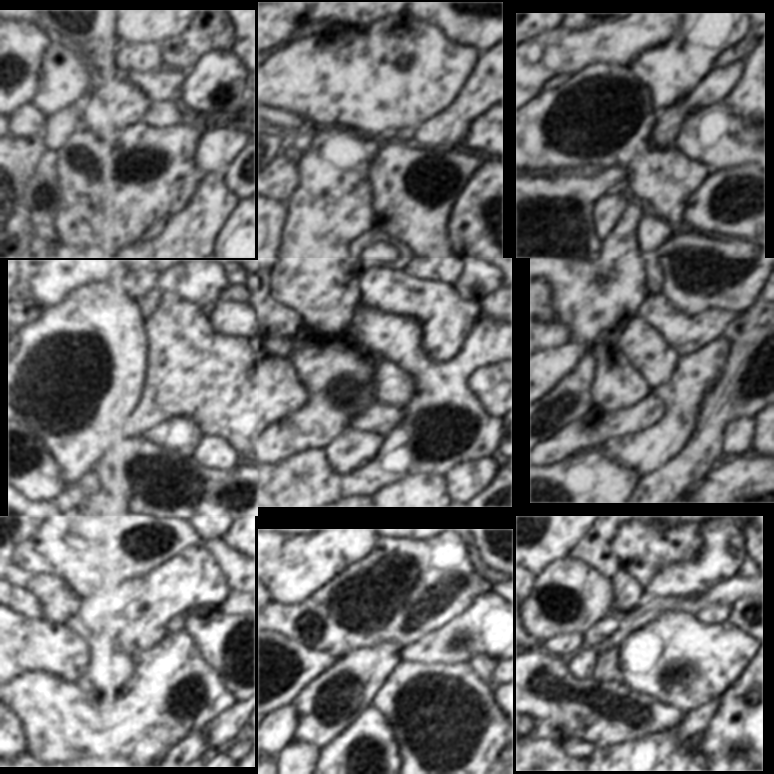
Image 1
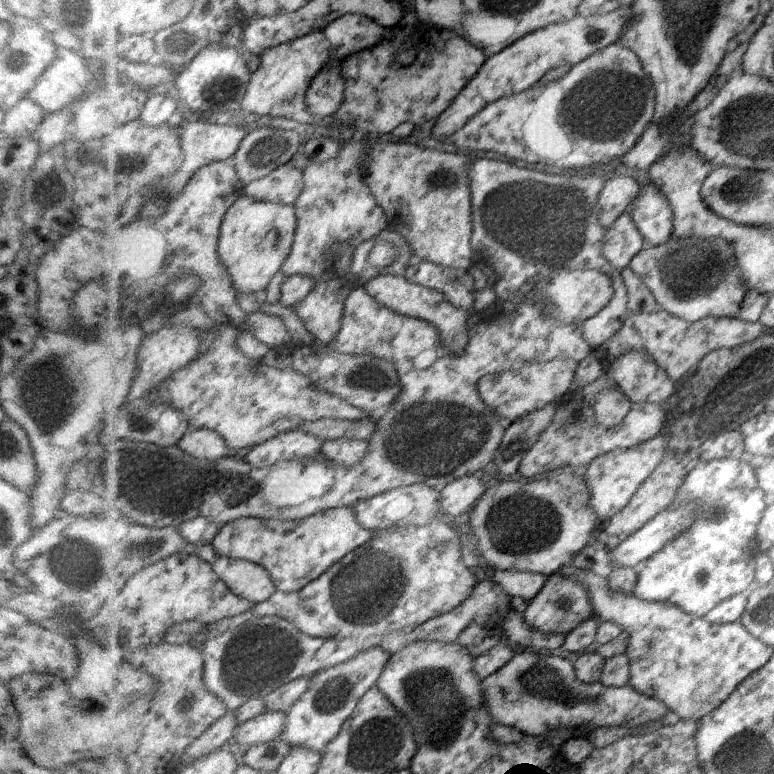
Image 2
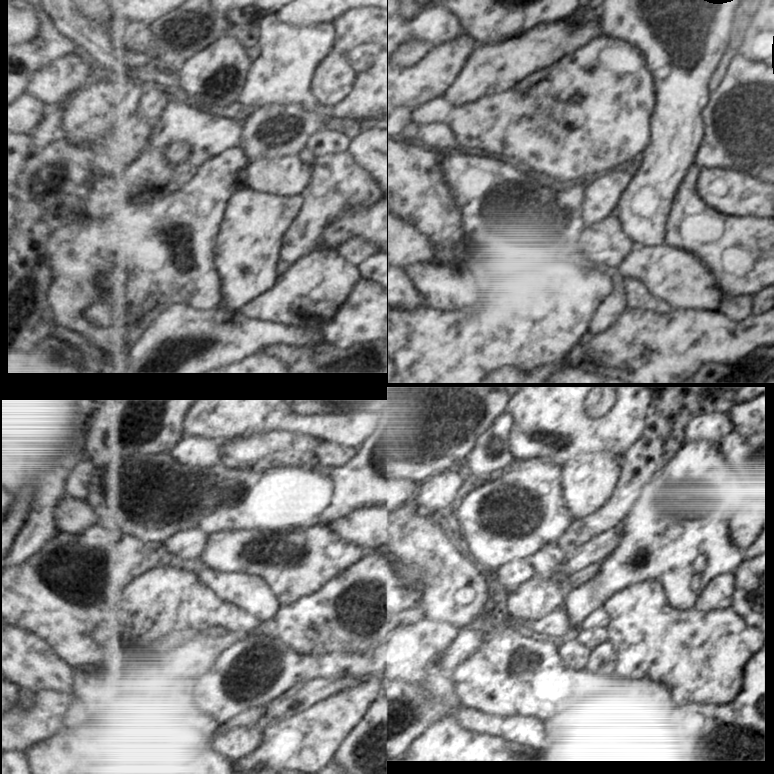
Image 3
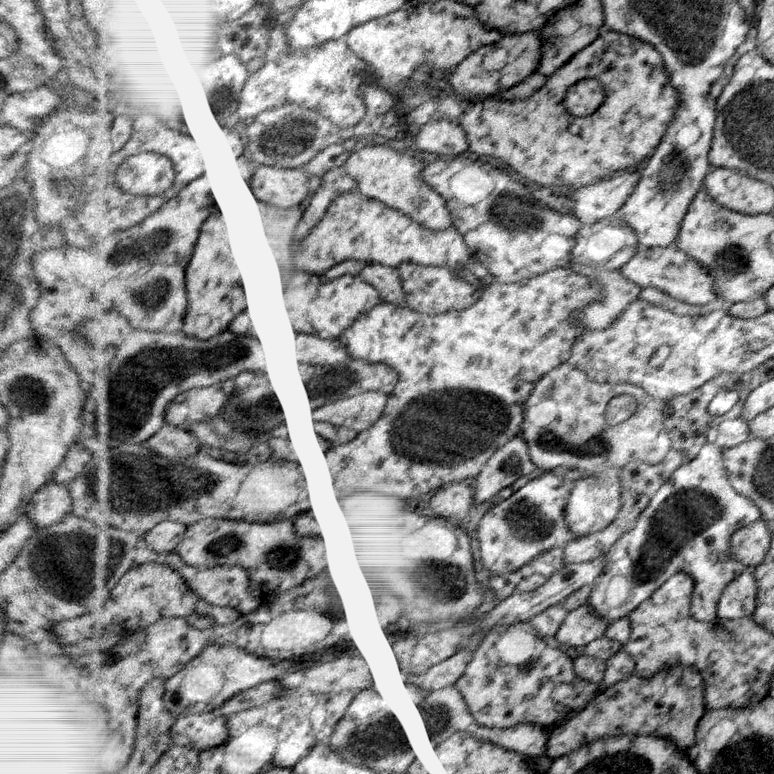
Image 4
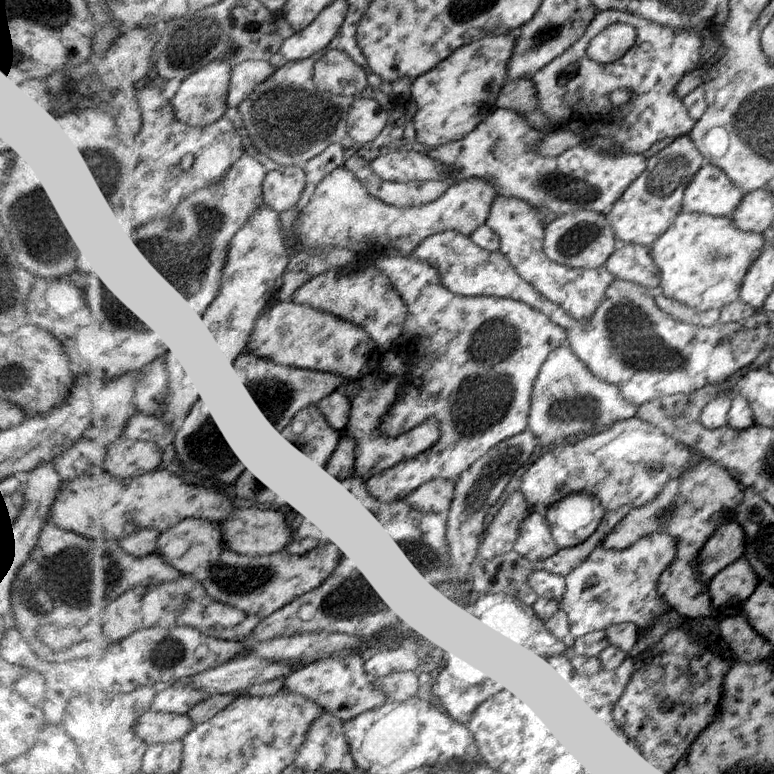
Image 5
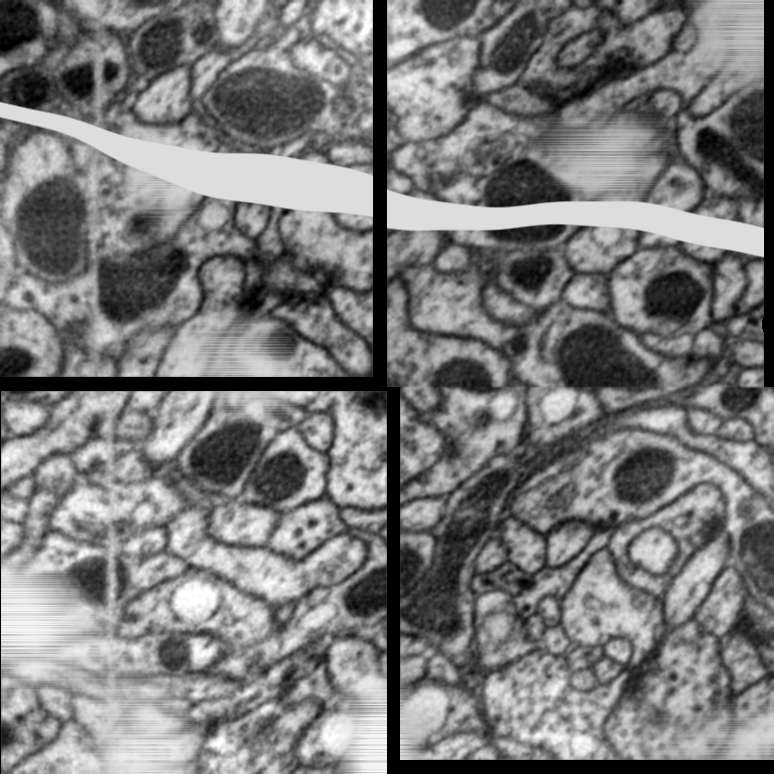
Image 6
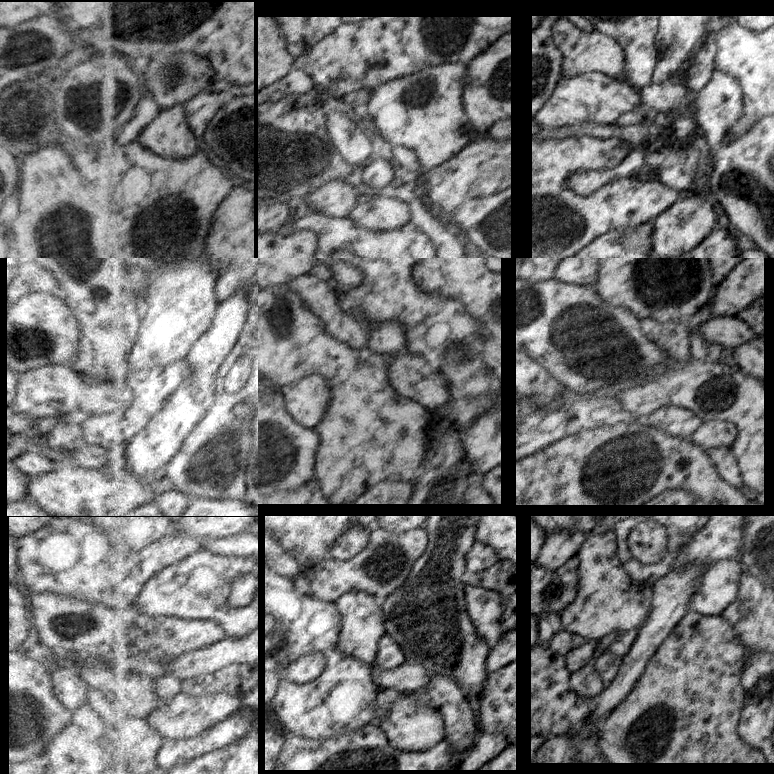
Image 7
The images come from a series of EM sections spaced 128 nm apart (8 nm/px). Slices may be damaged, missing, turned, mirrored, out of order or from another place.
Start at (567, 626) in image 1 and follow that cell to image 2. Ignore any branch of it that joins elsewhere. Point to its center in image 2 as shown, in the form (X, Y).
(564, 604)

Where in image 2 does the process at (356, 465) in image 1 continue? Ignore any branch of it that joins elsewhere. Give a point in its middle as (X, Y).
(348, 451)

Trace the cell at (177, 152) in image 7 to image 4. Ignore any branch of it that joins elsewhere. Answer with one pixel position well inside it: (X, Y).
(213, 96)

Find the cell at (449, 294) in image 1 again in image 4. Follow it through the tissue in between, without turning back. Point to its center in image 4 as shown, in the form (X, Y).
(388, 282)

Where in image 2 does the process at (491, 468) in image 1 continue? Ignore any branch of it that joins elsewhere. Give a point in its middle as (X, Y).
(460, 497)

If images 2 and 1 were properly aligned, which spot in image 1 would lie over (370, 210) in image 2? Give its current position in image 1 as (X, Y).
(357, 211)

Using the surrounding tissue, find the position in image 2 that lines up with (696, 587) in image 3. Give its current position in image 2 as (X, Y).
(706, 601)

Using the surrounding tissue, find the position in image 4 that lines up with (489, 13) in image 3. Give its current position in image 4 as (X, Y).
(497, 14)

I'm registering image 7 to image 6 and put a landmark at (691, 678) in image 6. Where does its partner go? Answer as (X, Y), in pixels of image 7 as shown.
(695, 664)

